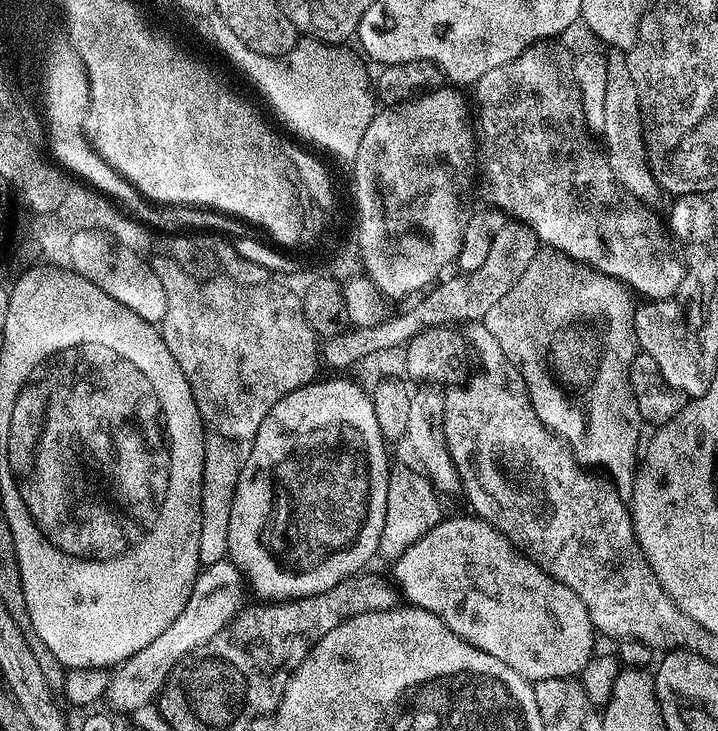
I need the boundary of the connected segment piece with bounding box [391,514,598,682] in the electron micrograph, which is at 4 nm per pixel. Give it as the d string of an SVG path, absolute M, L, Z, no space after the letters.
M475 514L467 515L441 519L391 565L391 579L398 585L399 595L403 599L405 596L411 607L442 618L458 638L498 658L498 662L506 662L506 666L524 680L579 677L597 651L598 641L596 627L590 622L586 606L582 606L572 590L550 578L533 560L516 549L493 524Z

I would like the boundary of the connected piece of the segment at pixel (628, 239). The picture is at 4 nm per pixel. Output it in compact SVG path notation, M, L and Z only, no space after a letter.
M541 42L531 44L525 52L518 54L506 66L498 66L498 70L490 70L490 74L483 76L474 86L476 92L476 104L474 100L474 131L478 145L478 164L480 167L480 191L484 194L484 202L489 206L498 209L507 217L518 222L523 222L531 226L536 232L541 245L545 249L553 252L560 252L563 256L568 256L578 264L583 264L604 276L613 276L616 280L621 280L632 289L637 297L648 302L659 302L668 300L676 295L682 286L684 273L686 271L685 261L681 253L672 249L674 245L673 237L666 227L665 221L660 220L651 212L651 207L640 202L629 202L613 176L612 167L609 165L607 157L596 150L591 140L590 133L585 126L584 102L581 99L580 87L577 86L576 75L573 72L573 56L566 51L563 44L559 42Z

